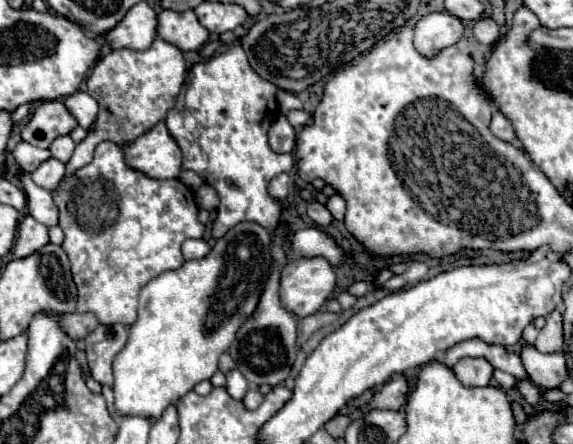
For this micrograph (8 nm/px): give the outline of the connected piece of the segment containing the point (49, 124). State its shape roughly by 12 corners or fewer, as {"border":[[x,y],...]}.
{"border":[[63,101],[39,103],[21,131],[23,141],[49,149],[77,119]]}

